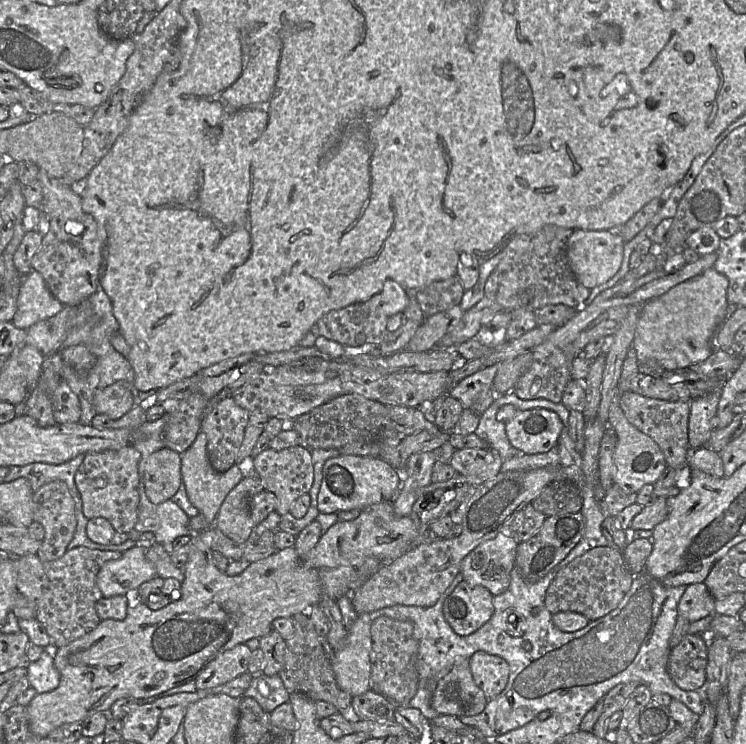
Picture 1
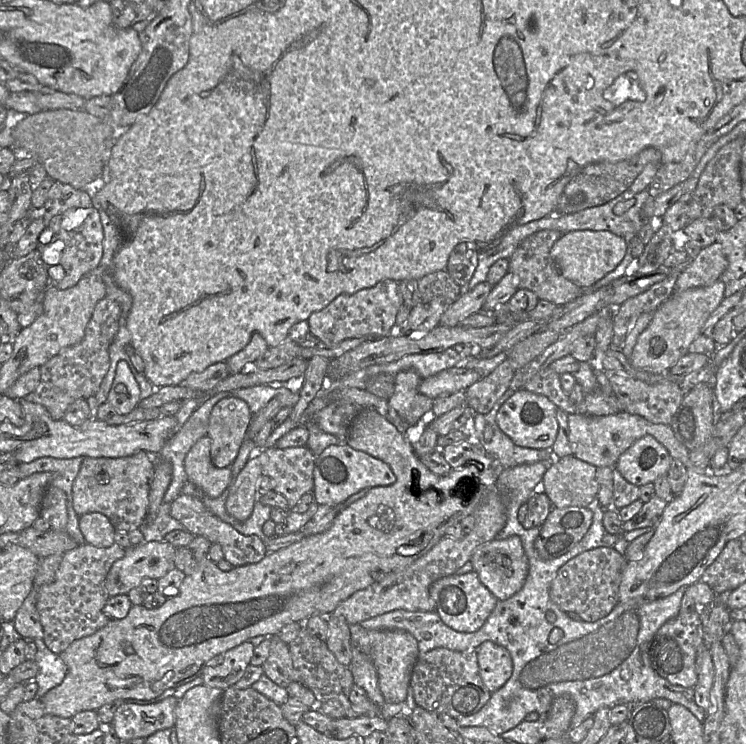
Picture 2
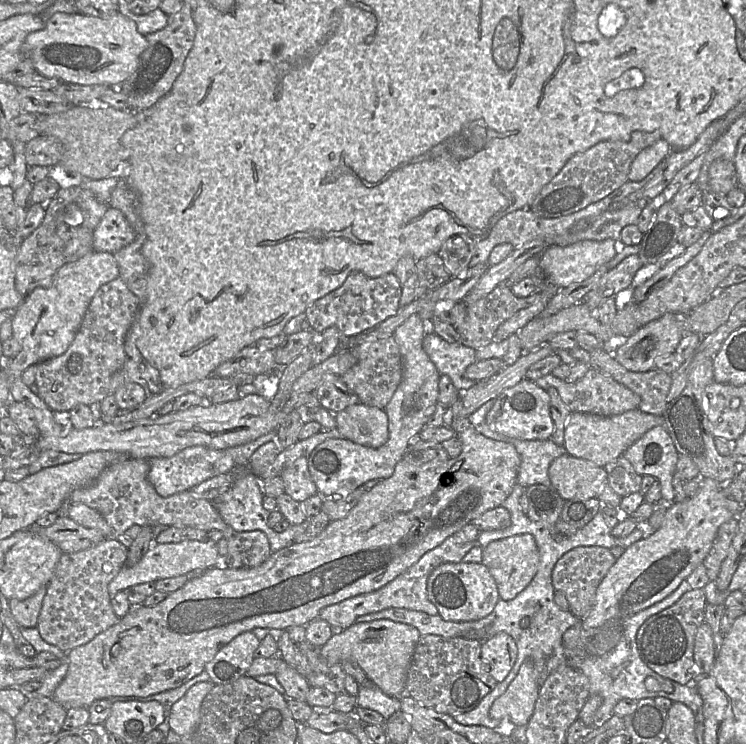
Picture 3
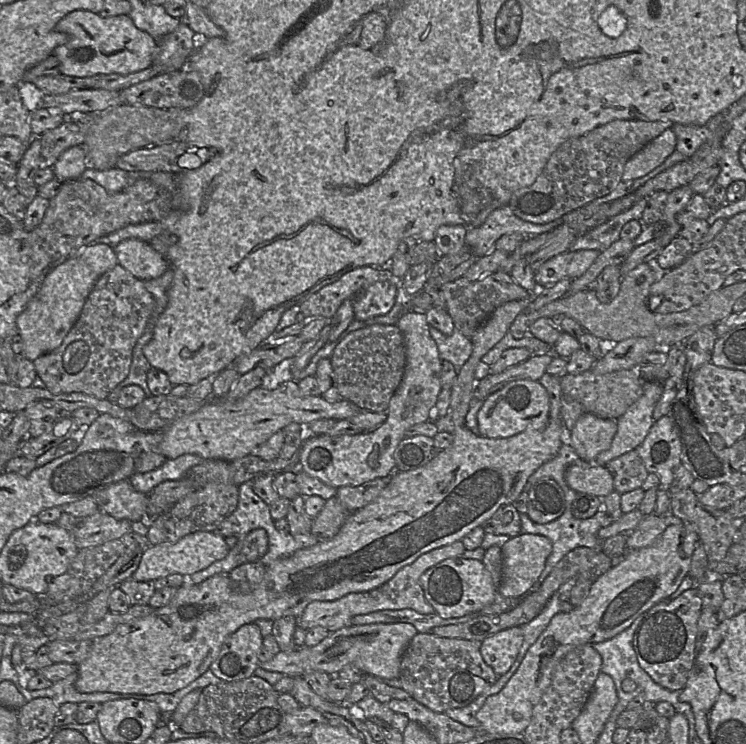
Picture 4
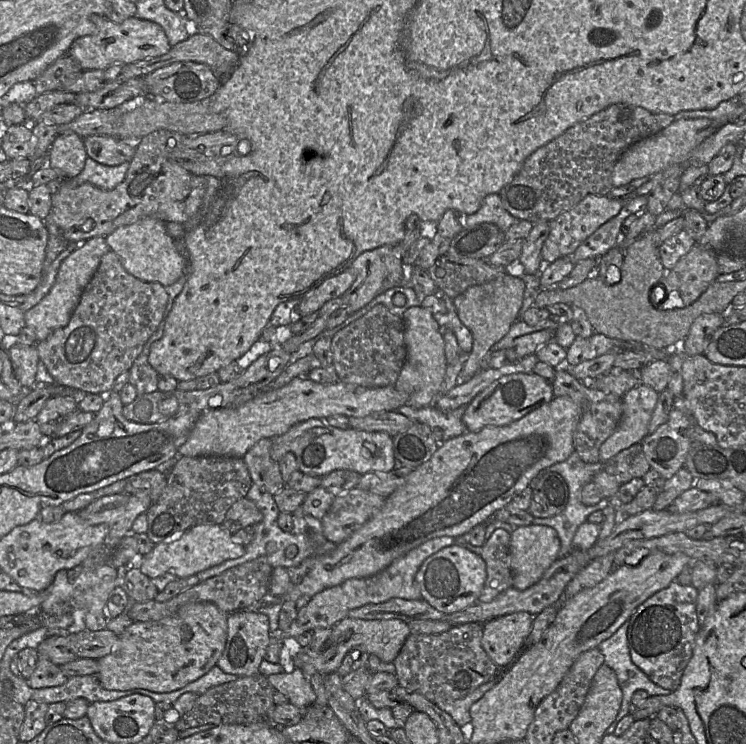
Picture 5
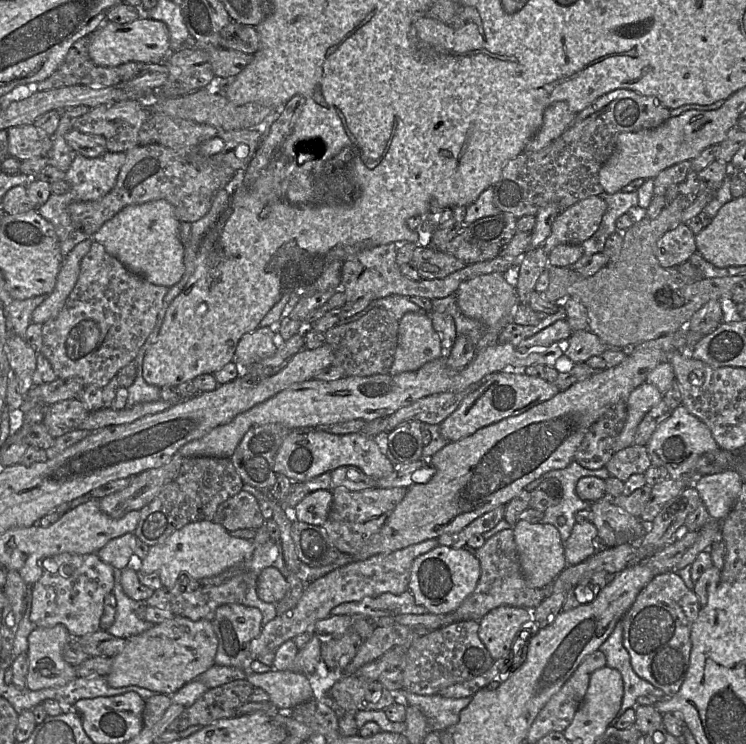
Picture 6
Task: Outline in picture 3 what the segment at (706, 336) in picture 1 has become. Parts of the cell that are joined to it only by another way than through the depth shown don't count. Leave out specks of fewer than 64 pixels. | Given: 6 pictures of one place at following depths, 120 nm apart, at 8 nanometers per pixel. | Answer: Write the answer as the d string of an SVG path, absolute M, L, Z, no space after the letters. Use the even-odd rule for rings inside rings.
M666 313L660 318L639 327L614 353L614 358L627 370L633 372L647 372L655 368L660 358L675 353L684 336L683 317L686 314Z

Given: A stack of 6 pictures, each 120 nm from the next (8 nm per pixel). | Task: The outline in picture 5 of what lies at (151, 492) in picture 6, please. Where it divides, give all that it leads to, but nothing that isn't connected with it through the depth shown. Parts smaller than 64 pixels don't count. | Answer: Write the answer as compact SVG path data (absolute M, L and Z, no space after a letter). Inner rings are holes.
M119 493L100 497L76 513L88 524L107 524L109 533L106 542L115 544L131 533L135 519L140 514L146 514L151 504L147 494Z

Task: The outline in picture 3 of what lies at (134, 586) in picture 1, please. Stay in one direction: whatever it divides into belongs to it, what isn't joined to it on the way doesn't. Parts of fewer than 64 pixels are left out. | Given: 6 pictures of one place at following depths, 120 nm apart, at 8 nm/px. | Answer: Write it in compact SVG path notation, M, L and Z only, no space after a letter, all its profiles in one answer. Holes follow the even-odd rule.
M212 540L182 541L179 543L153 543L141 560L133 566L124 565L108 585L108 592L113 597L117 592L128 587L160 579L172 578L188 573L200 573L215 567L219 556L218 546Z

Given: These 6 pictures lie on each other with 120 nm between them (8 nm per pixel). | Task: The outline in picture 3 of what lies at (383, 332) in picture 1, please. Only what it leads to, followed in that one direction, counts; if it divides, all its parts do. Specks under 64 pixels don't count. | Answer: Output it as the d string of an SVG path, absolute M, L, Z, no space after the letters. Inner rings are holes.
M352 272L340 287L311 304L305 314L317 335L335 326L343 336L351 337L396 315L400 308L400 297L401 285L393 272L376 278L367 277L361 272Z

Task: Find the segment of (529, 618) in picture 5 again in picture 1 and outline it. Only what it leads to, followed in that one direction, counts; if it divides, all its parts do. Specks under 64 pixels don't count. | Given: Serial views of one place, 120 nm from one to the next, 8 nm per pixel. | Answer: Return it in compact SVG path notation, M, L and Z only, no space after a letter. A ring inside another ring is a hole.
M477 651L472 655L470 669L476 685L489 700L503 692L510 678L507 661L484 651Z

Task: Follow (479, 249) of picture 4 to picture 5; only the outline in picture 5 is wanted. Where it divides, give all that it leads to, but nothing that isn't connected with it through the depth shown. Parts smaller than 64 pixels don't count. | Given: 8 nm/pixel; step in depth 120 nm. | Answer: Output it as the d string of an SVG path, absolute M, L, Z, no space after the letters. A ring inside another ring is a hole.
M494 193L483 199L477 212L463 217L463 226L467 228L482 223L492 223L505 232L519 221L520 219L513 217L505 210L499 194Z

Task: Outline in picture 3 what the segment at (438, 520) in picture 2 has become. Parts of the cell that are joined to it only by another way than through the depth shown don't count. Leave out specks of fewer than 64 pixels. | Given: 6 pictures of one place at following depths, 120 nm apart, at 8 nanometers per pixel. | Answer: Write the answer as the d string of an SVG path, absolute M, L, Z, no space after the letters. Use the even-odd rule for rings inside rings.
M458 399L448 409L447 425L454 430L456 436L462 443L462 452L458 457L449 458L443 463L425 463L423 465L414 465L402 458L401 461L396 464L391 477L381 480L375 487L364 493L357 505L346 517L330 522L315 538L301 543L293 543L288 547L273 552L264 563L256 567L240 569L209 568L200 576L189 579L181 588L168 594L164 600L155 606L146 607L142 604L132 607L125 616L120 618L118 623L98 634L88 643L67 652L68 671L56 688L52 699L68 710L70 708L88 708L94 701L104 698L114 696L148 697L178 688L201 674L205 670L205 665L215 657L219 649L243 632L252 631L255 628L267 628L275 632L281 632L291 626L306 627L307 624L319 618L320 612L325 607L360 594L378 590L391 582L398 575L414 565L426 552L440 545L446 538L457 533L462 527L483 513L502 505L517 483L521 458L516 448L509 442L493 440L477 432L469 419L464 417L461 399ZM359 402L337 413L336 421L342 438L363 446L379 448L389 438L388 415L378 407Z

